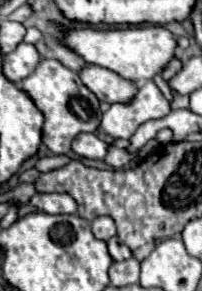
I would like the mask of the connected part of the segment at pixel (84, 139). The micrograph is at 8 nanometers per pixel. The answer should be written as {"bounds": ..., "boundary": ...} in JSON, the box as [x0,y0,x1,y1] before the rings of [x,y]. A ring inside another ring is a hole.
{"bounds":[73,133,109,161],"boundary":[[[81,133],[73,141],[73,151],[85,159],[97,159],[99,161],[105,157],[107,149],[109,149],[109,145],[105,141],[101,141],[95,133]]]}

